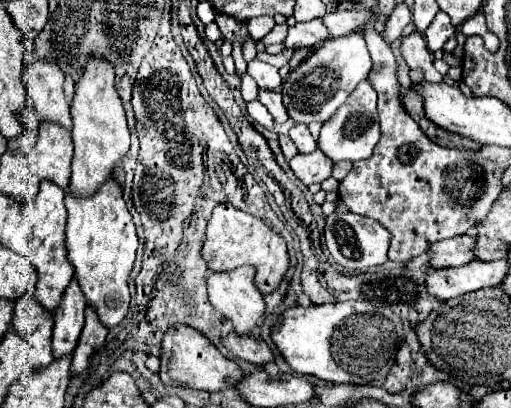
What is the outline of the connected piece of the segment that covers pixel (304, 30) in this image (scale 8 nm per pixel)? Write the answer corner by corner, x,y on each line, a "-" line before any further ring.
312,19
306,23
296,23
294,27
288,29
288,37
286,37
286,47
292,49
302,49
302,47
314,47
322,41
326,41
328,29
324,27
322,19

